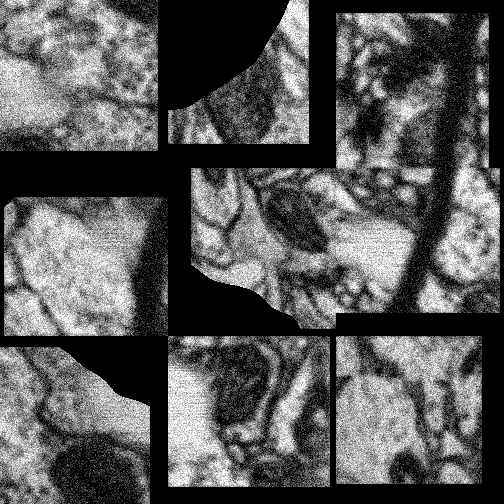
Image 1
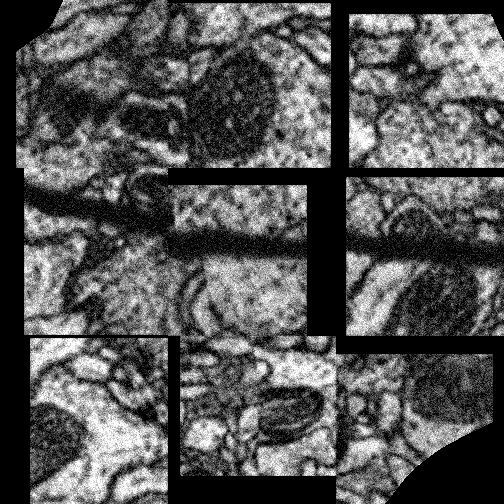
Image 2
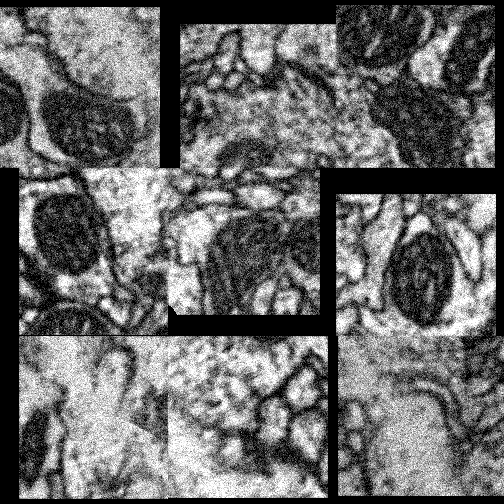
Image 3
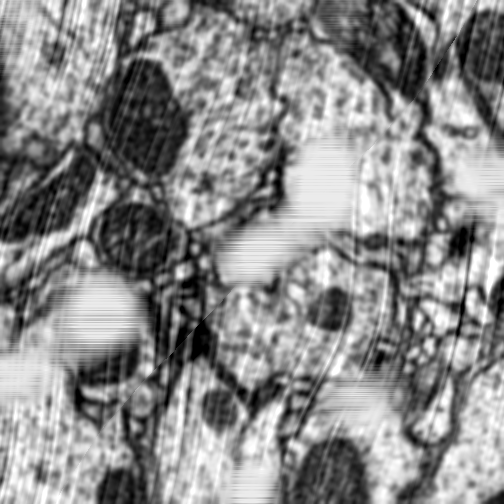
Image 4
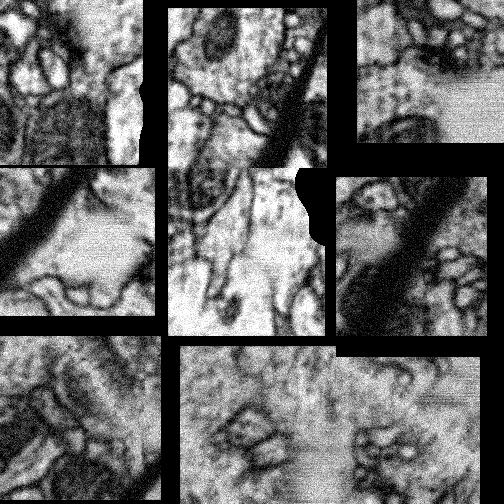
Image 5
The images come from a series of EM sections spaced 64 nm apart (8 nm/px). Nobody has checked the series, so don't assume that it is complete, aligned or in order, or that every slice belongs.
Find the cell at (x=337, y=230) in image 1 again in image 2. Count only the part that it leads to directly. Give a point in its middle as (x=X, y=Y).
(x=316, y=340)

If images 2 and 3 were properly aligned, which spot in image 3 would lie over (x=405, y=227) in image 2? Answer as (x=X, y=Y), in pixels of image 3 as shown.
(x=121, y=129)

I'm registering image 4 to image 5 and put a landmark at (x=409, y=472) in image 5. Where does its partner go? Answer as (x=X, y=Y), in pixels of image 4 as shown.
(x=409, y=380)

